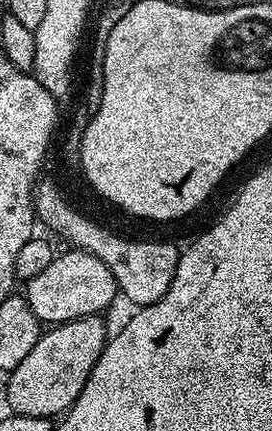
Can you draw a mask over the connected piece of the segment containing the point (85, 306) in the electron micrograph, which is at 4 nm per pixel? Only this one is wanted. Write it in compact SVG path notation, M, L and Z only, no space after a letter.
M67 250L61 254L53 255L50 266L42 270L42 274L37 274L35 278L30 278L26 282L26 290L22 295L27 300L30 310L45 325L55 326L65 324L71 320L80 320L84 316L94 316L103 313L103 308L108 308L112 304L112 299L117 299L118 289L114 274L94 254L79 250Z

